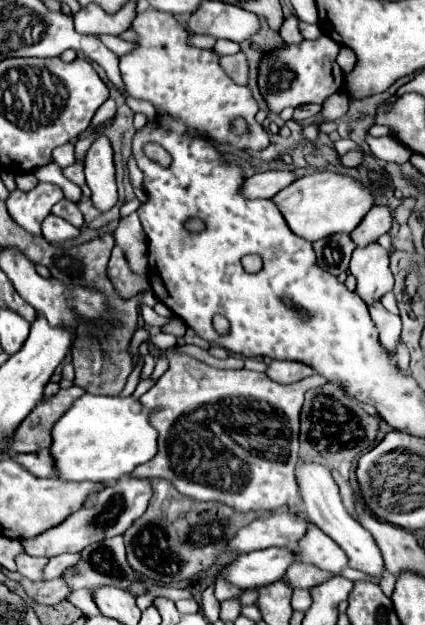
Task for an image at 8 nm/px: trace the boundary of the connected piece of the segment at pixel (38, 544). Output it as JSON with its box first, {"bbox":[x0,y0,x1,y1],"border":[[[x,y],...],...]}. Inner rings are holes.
{"bbox":[23,476,153,556],"border":[[[123,476],[121,480],[117,480],[115,486],[105,488],[103,492],[97,494],[97,502],[91,508],[81,508],[75,514],[71,514],[63,524],[31,538],[31,540],[23,540],[25,552],[29,556],[57,556],[63,552],[81,552],[85,546],[99,542],[103,538],[113,538],[117,534],[123,534],[135,518],[139,518],[149,504],[153,490],[149,480],[137,480],[133,476]]]}

